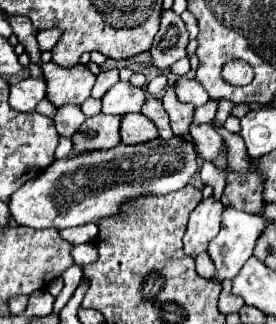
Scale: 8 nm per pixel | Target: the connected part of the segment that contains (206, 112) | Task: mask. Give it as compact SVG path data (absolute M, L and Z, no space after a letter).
M208 101L202 107L196 107L194 121L198 121L198 123L210 123L214 119L216 111L218 111L218 103L216 101Z

